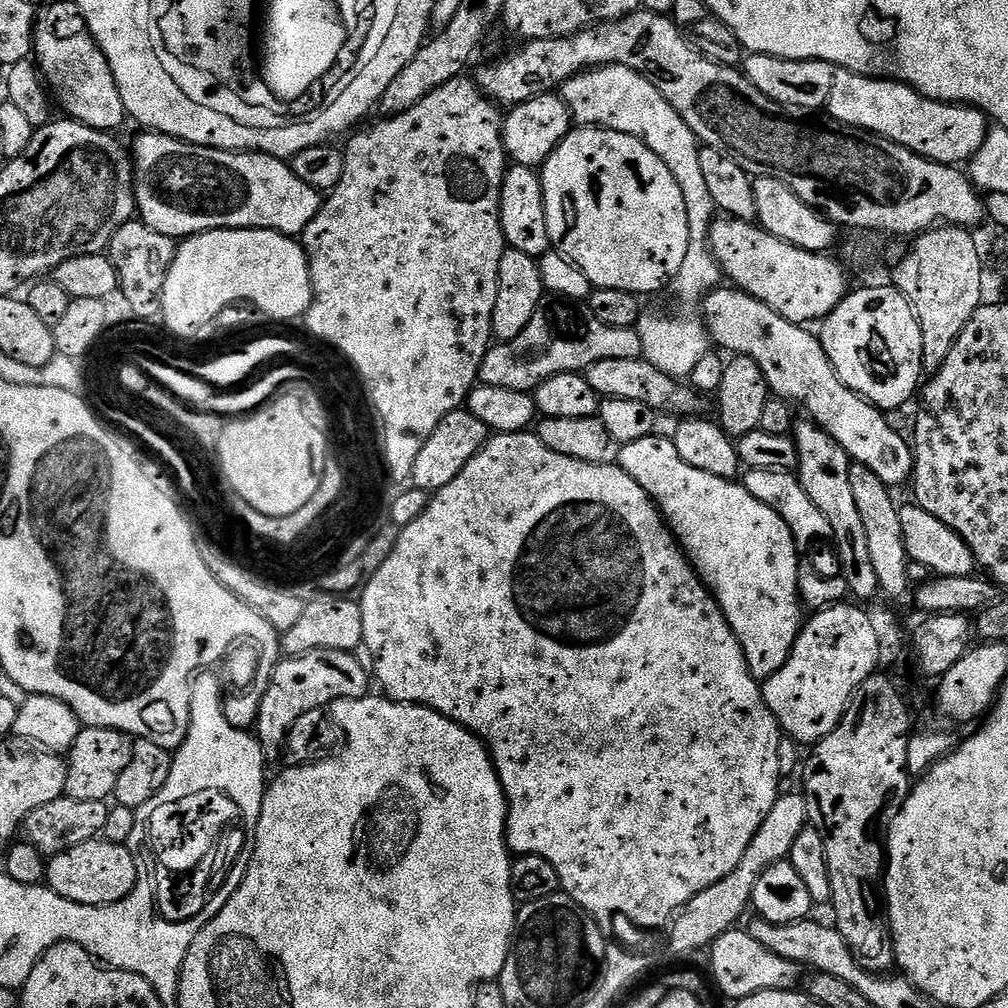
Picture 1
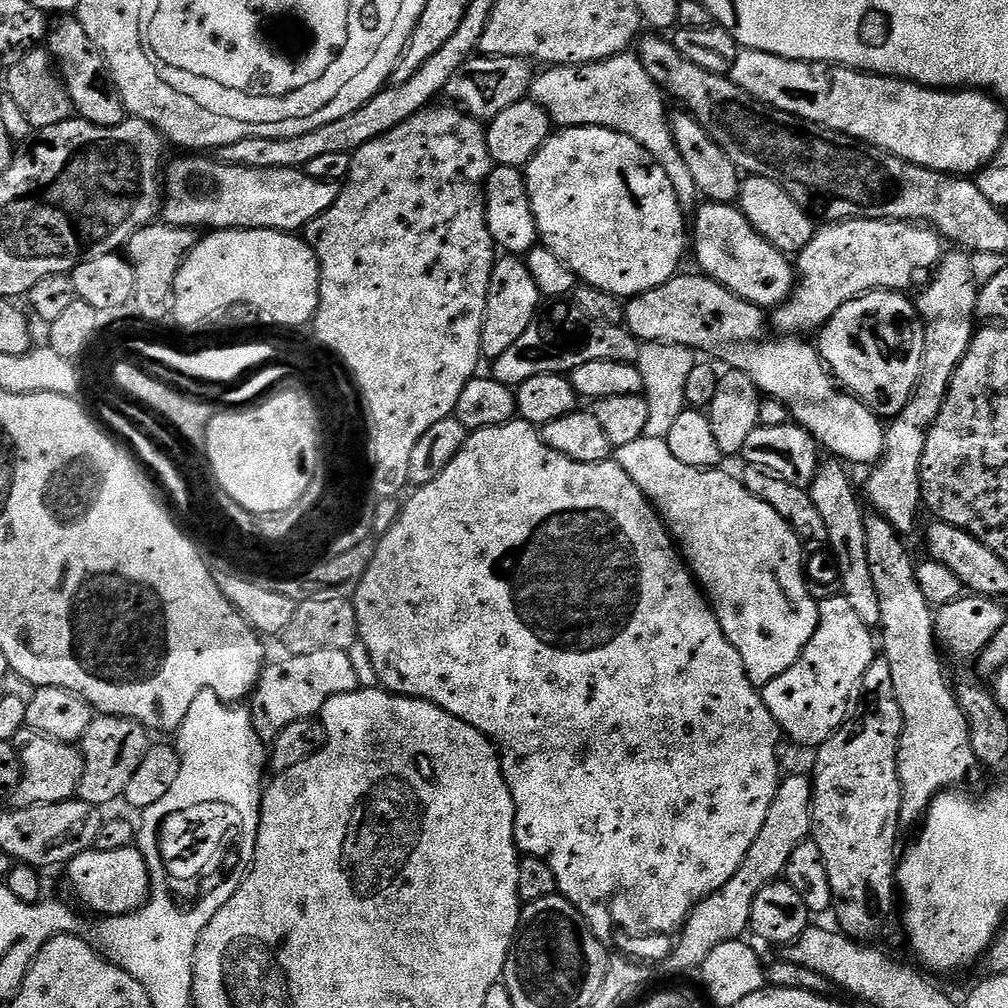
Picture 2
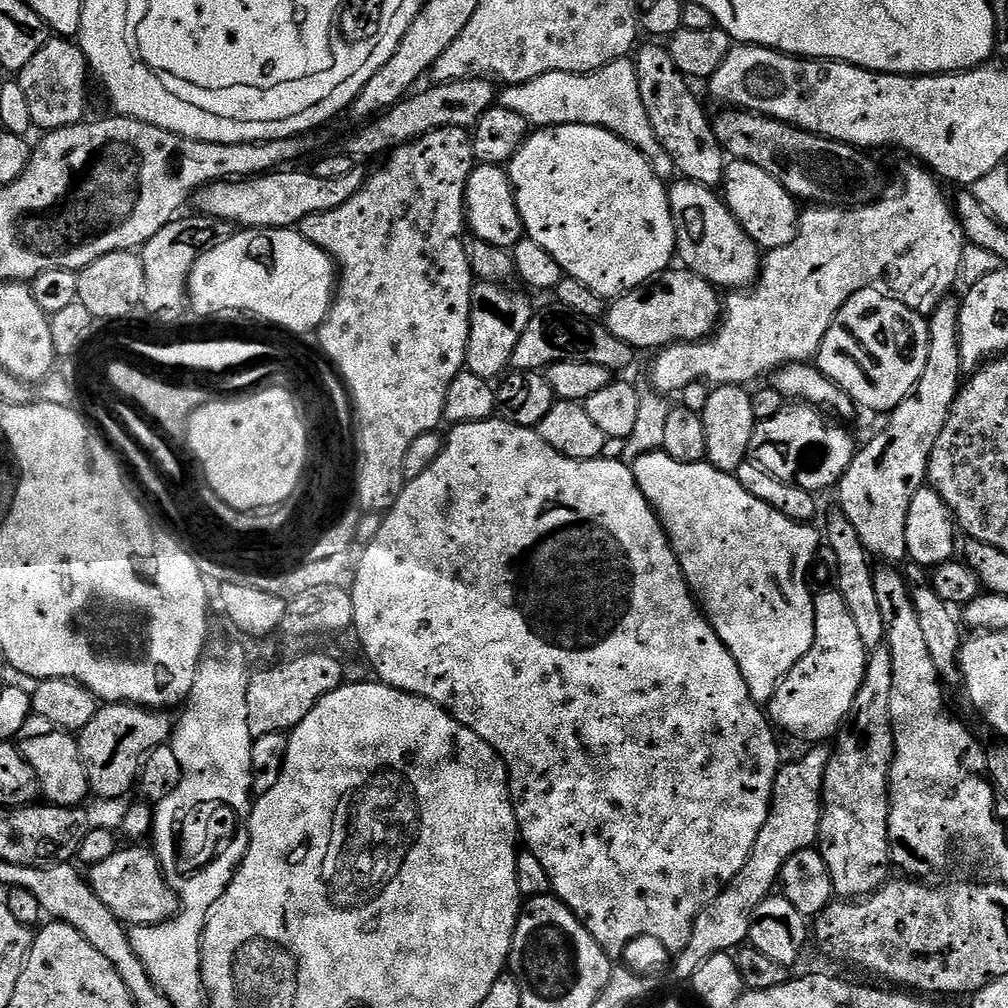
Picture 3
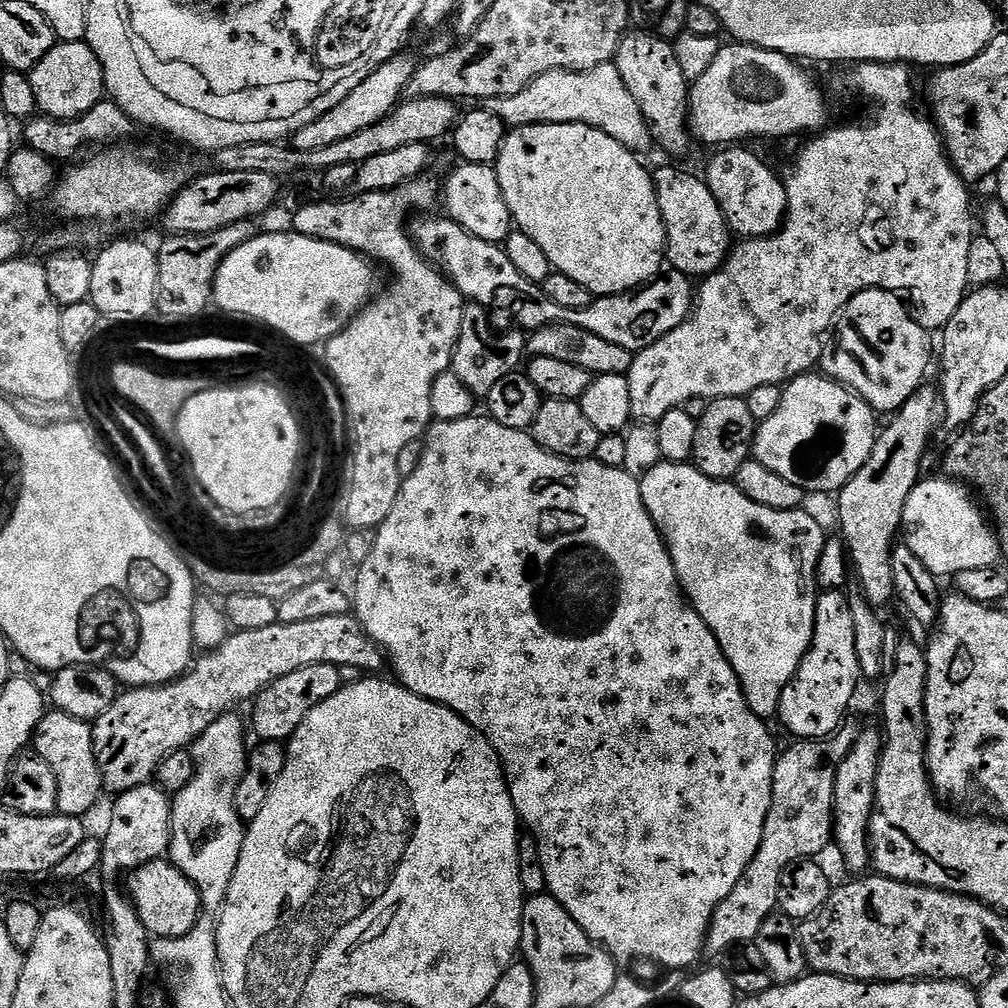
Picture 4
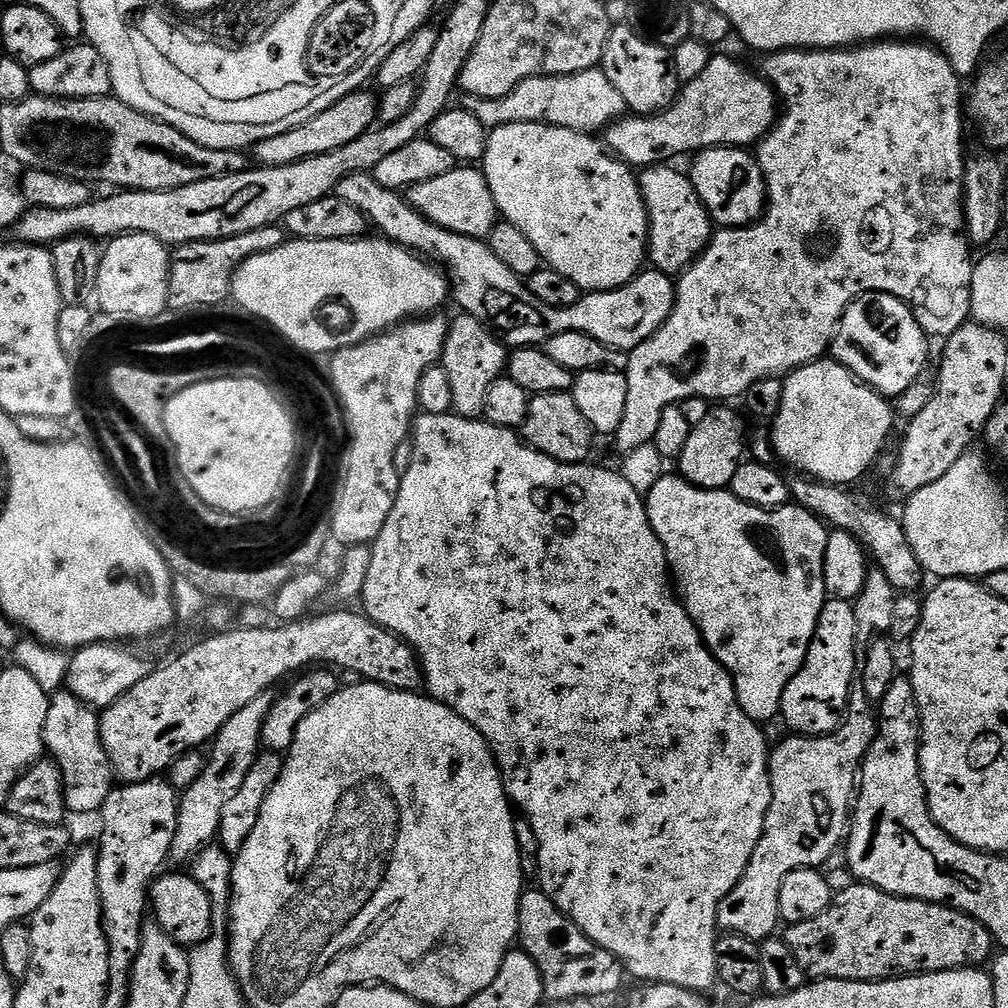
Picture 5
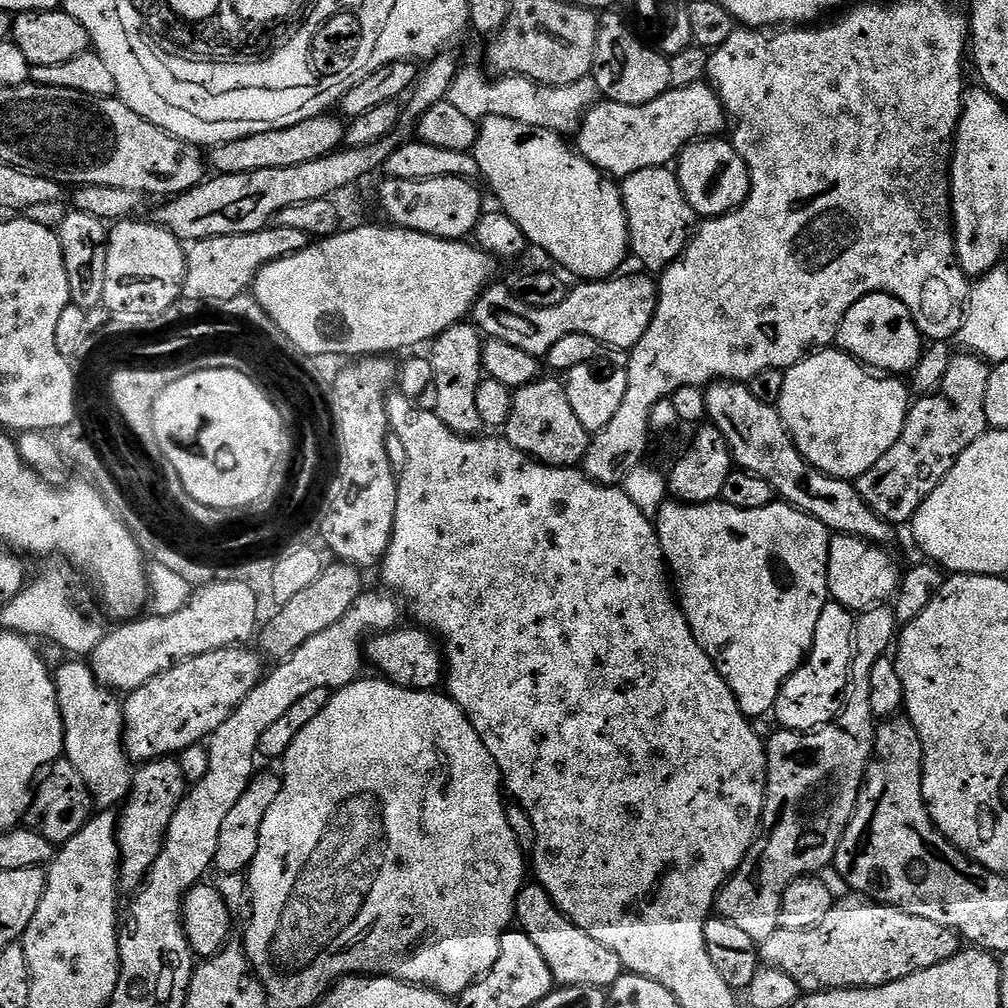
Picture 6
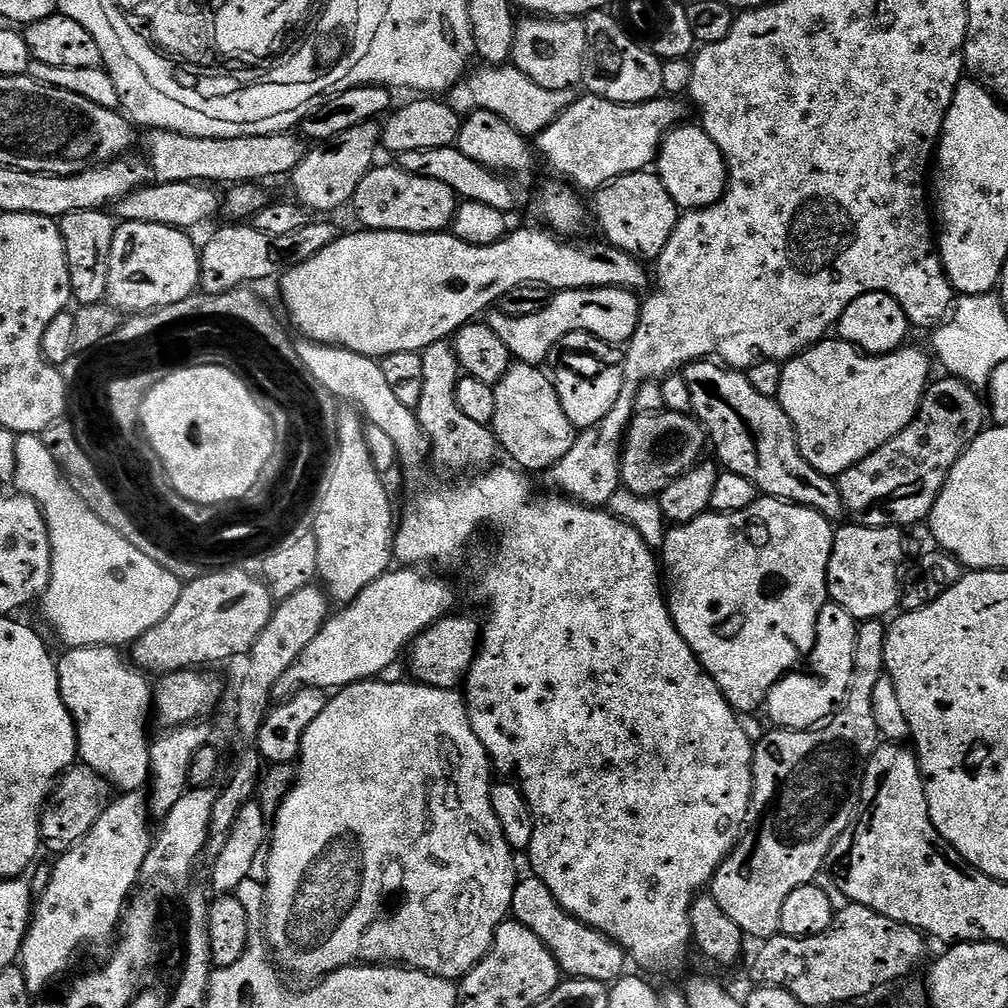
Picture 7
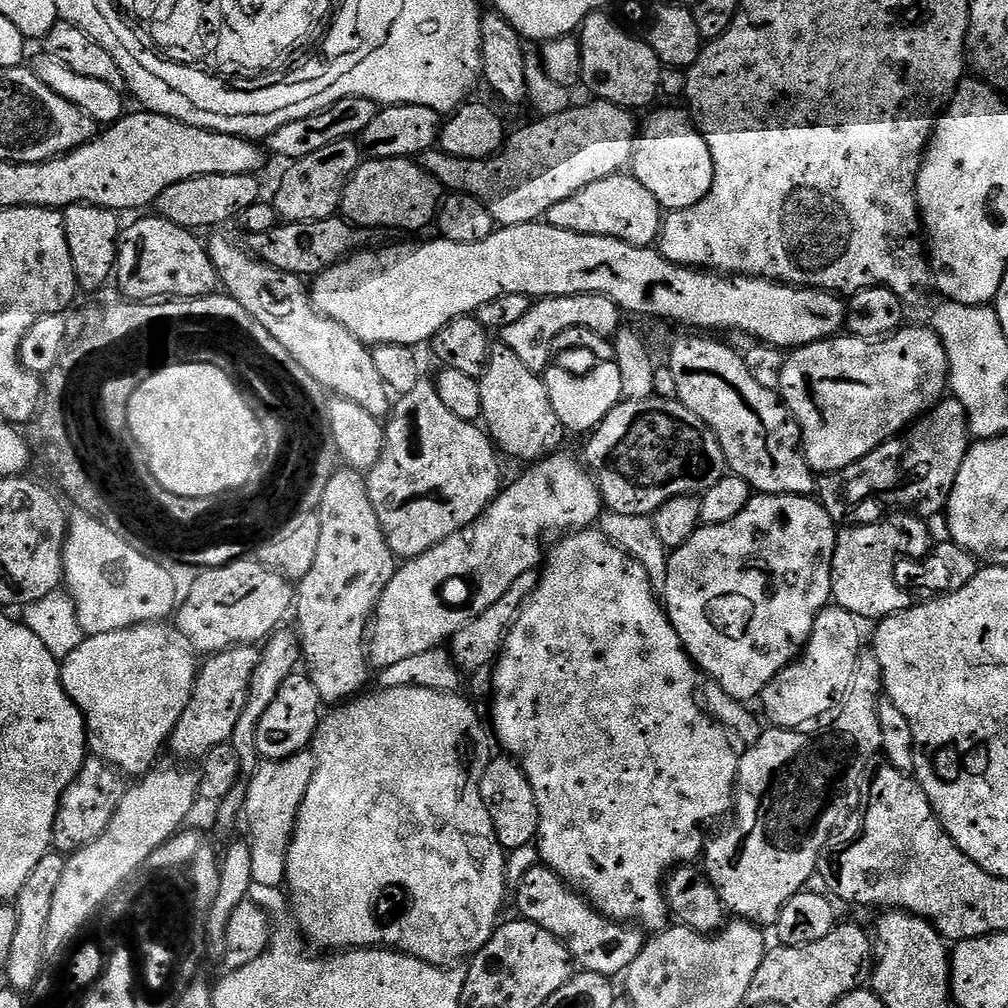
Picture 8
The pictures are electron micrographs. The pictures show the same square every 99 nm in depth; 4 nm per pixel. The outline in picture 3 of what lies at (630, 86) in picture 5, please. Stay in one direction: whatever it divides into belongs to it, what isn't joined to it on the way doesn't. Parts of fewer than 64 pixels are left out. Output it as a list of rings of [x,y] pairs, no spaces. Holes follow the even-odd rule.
[[[660,42],[644,43],[635,49],[634,63],[638,90],[642,90],[642,102],[646,106],[646,118],[650,118],[650,126],[654,126],[658,142],[662,142],[683,179],[713,190],[719,189],[724,183],[726,153],[718,142],[713,121],[710,116],[708,120],[699,98],[692,93],[689,78],[675,65],[669,49]]]

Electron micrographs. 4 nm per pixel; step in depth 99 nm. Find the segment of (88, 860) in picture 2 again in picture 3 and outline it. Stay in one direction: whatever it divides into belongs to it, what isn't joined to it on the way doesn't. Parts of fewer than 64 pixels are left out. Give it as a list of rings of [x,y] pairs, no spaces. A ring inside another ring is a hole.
[[[121,847],[110,854],[110,858],[91,865],[86,872],[88,885],[94,890],[94,894],[98,894],[98,898],[102,898],[102,903],[110,909],[110,914],[114,914],[114,918],[121,920],[124,925],[145,928],[161,924],[180,911],[179,899],[174,898],[172,889],[168,887],[168,879],[164,877],[155,851],[151,847],[128,847],[132,848]]]

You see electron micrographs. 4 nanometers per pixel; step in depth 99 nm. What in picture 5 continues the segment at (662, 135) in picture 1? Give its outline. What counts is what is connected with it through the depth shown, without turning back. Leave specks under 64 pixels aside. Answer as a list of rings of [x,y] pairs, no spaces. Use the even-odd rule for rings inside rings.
[[[599,67],[565,76],[526,78],[502,98],[480,100],[477,96],[465,95],[463,99],[463,107],[472,112],[474,118],[478,118],[478,122],[482,122],[489,130],[514,122],[534,122],[553,124],[575,132],[600,134],[621,119],[626,112],[622,94],[614,90],[610,78],[606,78],[606,74]]]

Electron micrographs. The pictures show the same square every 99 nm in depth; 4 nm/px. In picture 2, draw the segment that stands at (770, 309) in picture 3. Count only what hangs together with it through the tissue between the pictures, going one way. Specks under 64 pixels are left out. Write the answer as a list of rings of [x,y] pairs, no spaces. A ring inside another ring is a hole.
[[[837,220],[817,227],[812,241],[798,253],[794,268],[798,273],[792,295],[771,313],[770,320],[776,323],[777,333],[808,334],[815,333],[828,323],[846,302],[866,292],[891,290],[903,293],[904,288],[915,284],[927,285],[942,255],[942,237],[937,229],[920,222],[906,220]]]

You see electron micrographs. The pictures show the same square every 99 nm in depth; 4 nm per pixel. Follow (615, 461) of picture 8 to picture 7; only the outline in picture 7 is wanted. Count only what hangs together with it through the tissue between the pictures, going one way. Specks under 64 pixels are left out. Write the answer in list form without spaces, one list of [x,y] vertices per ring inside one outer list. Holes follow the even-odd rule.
[[[646,412],[637,415],[628,426],[622,445],[620,478],[623,487],[639,496],[659,497],[670,482],[695,468],[706,448],[706,429],[695,415],[677,412]]]

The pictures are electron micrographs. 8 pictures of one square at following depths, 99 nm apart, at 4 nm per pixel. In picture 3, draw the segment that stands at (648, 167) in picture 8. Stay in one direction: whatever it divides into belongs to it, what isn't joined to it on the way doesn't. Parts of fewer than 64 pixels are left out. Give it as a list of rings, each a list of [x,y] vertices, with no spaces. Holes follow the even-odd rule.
[[[729,159],[724,165],[722,199],[742,230],[750,234],[750,238],[761,250],[790,246],[790,242],[794,242],[800,225],[801,209],[798,201],[785,190],[782,182],[778,182],[778,178],[770,178],[766,170],[758,170],[758,166],[745,160]]]

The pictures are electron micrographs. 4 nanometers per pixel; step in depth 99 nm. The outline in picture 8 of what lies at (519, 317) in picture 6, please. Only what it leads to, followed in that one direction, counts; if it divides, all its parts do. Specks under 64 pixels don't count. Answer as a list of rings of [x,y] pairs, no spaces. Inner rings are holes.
[[[549,296],[537,299],[519,322],[506,326],[502,340],[506,347],[518,354],[518,358],[522,358],[522,362],[526,362],[529,370],[540,374],[549,367],[548,359],[554,356],[552,343],[558,334],[562,334],[562,330],[589,328],[594,330],[594,334],[612,338],[621,331],[620,316],[622,309],[605,296]]]

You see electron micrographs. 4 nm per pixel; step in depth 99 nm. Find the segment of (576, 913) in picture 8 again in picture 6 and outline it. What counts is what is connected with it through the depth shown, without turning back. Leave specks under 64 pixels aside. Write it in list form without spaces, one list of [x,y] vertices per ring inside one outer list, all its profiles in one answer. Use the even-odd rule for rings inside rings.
[[[535,882],[525,883],[520,889],[514,920],[519,931],[526,933],[530,942],[538,946],[542,958],[546,958],[546,966],[550,966],[550,974],[557,985],[565,988],[590,986],[607,990],[626,971],[614,950],[606,950],[606,946],[602,946],[602,942],[597,942],[595,938],[590,938],[586,930],[578,930],[574,922],[570,922],[557,910],[546,890]]]

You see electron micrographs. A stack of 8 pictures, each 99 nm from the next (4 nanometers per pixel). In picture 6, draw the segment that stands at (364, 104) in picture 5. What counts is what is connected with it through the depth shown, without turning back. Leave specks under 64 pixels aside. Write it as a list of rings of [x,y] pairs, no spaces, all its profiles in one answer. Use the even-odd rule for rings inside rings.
[[[321,114],[306,118],[294,126],[286,126],[282,130],[266,130],[262,134],[250,134],[246,138],[232,140],[229,144],[217,144],[211,149],[211,171],[222,176],[233,176],[254,170],[302,166],[302,162],[314,162],[318,158],[329,156],[344,144],[346,131],[345,121],[339,115],[332,115]]]

